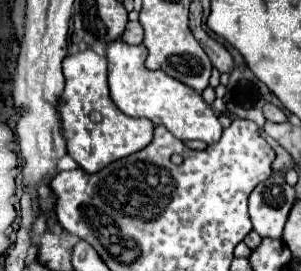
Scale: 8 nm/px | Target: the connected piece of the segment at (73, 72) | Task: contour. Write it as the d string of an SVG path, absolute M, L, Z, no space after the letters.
M91 49L67 55L63 59L65 89L57 111L61 117L61 133L65 133L67 153L79 163L83 171L97 173L109 163L145 149L153 141L153 123L149 119L131 119L121 113L111 101L107 87L107 59L95 55Z

